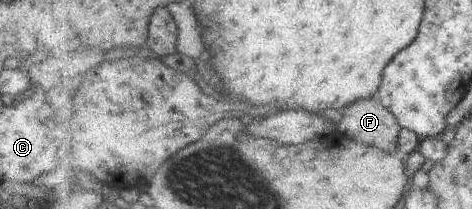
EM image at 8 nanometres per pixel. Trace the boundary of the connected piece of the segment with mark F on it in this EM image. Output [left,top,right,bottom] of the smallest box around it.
[339,100,401,154]

